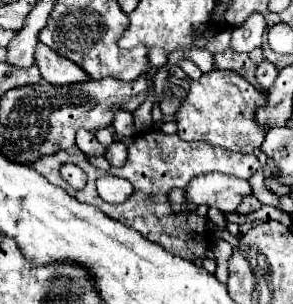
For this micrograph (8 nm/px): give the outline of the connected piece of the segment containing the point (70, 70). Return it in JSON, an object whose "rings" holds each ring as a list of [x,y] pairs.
{"rings":[[[41,42],[37,44],[35,60],[41,70],[41,76],[49,84],[75,84],[75,82],[89,80],[87,74],[77,64],[71,64],[71,60],[55,54],[51,48],[47,48]]]}

